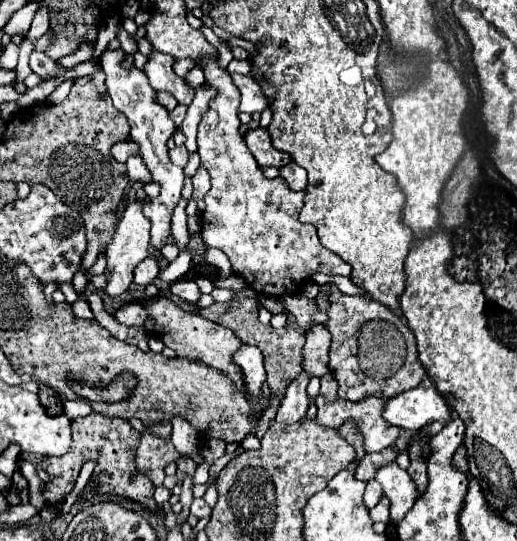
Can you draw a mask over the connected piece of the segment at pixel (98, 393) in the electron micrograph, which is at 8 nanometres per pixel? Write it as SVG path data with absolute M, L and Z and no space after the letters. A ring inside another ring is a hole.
M123 374L107 388L91 388L91 386L85 386L79 382L71 382L69 386L75 390L77 396L83 396L83 398L93 400L93 402L119 402L119 400L129 396L135 382L133 382L133 378L129 378L129 374Z

